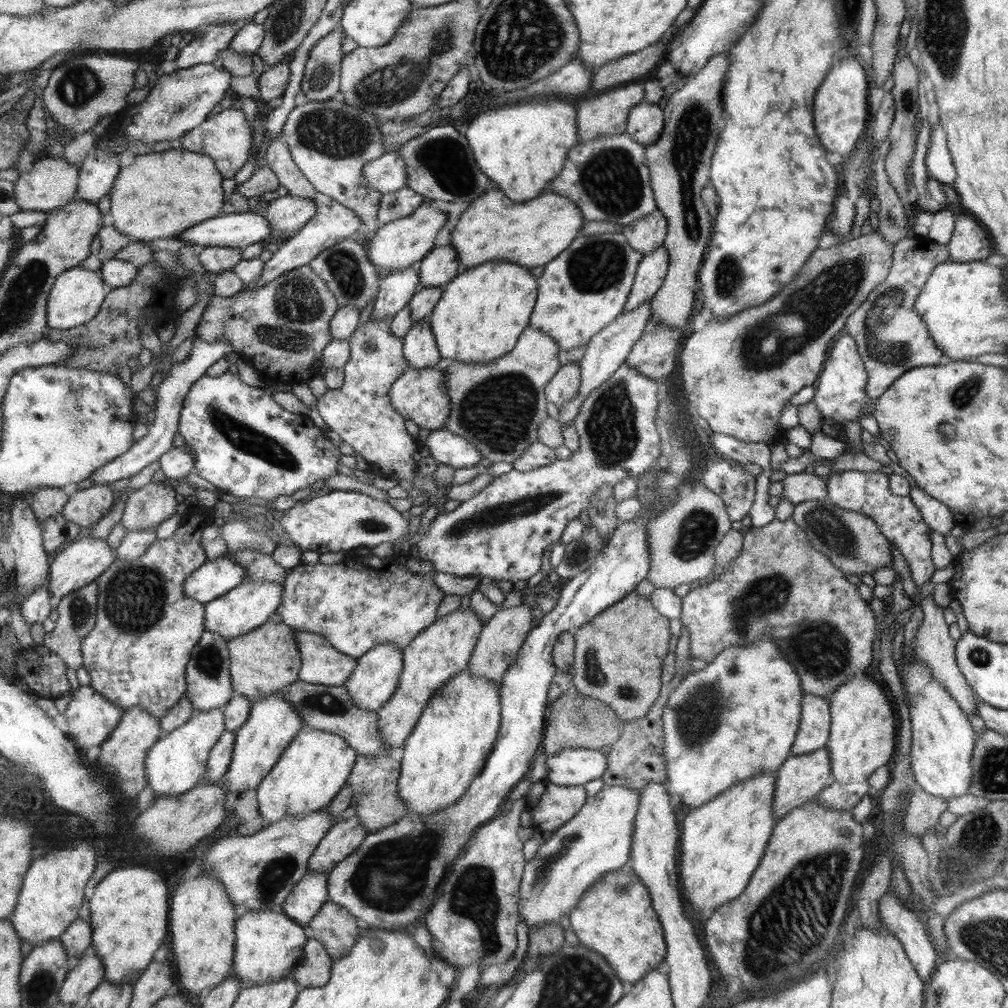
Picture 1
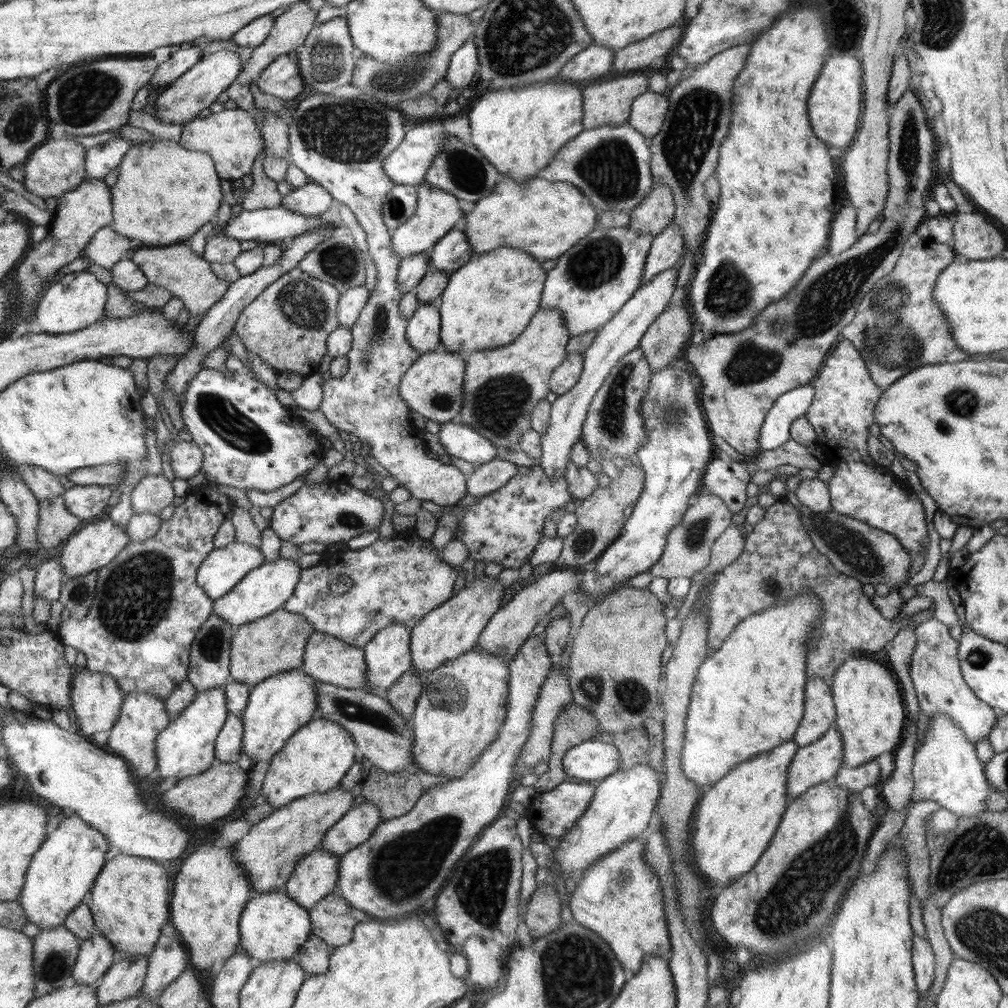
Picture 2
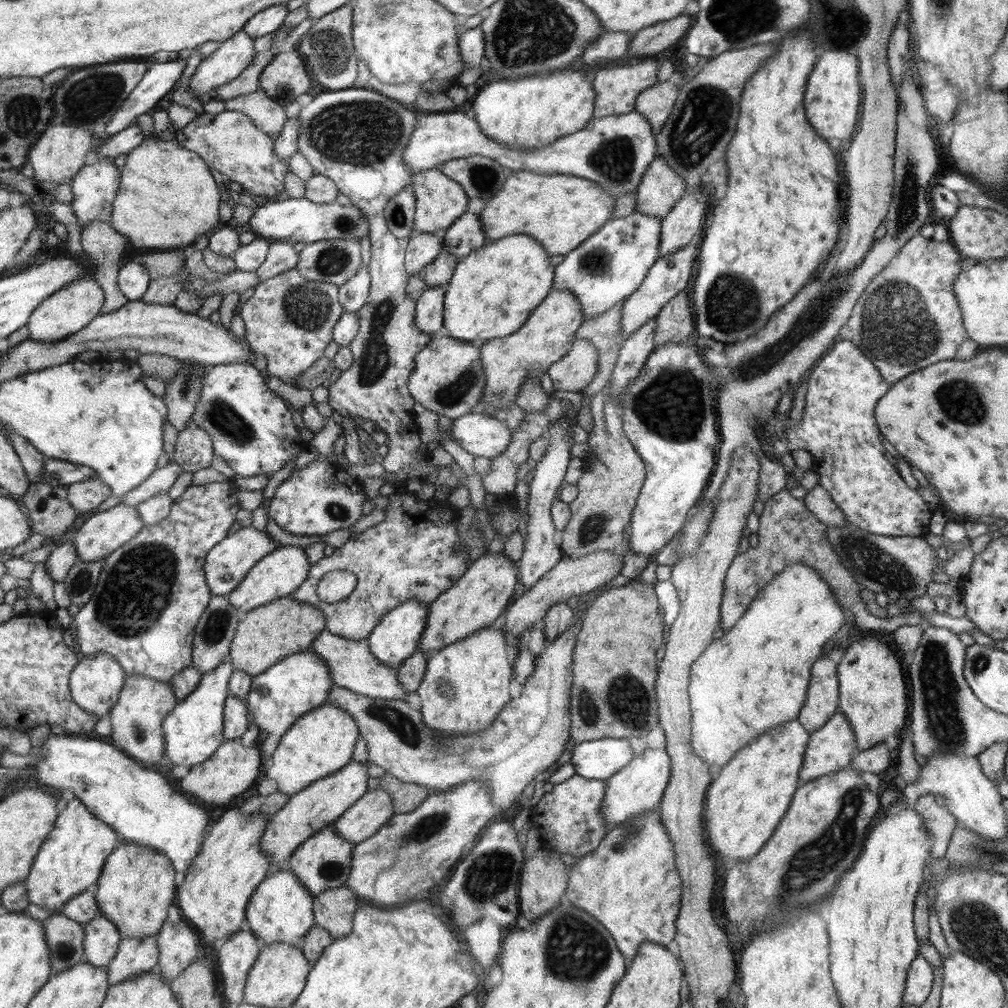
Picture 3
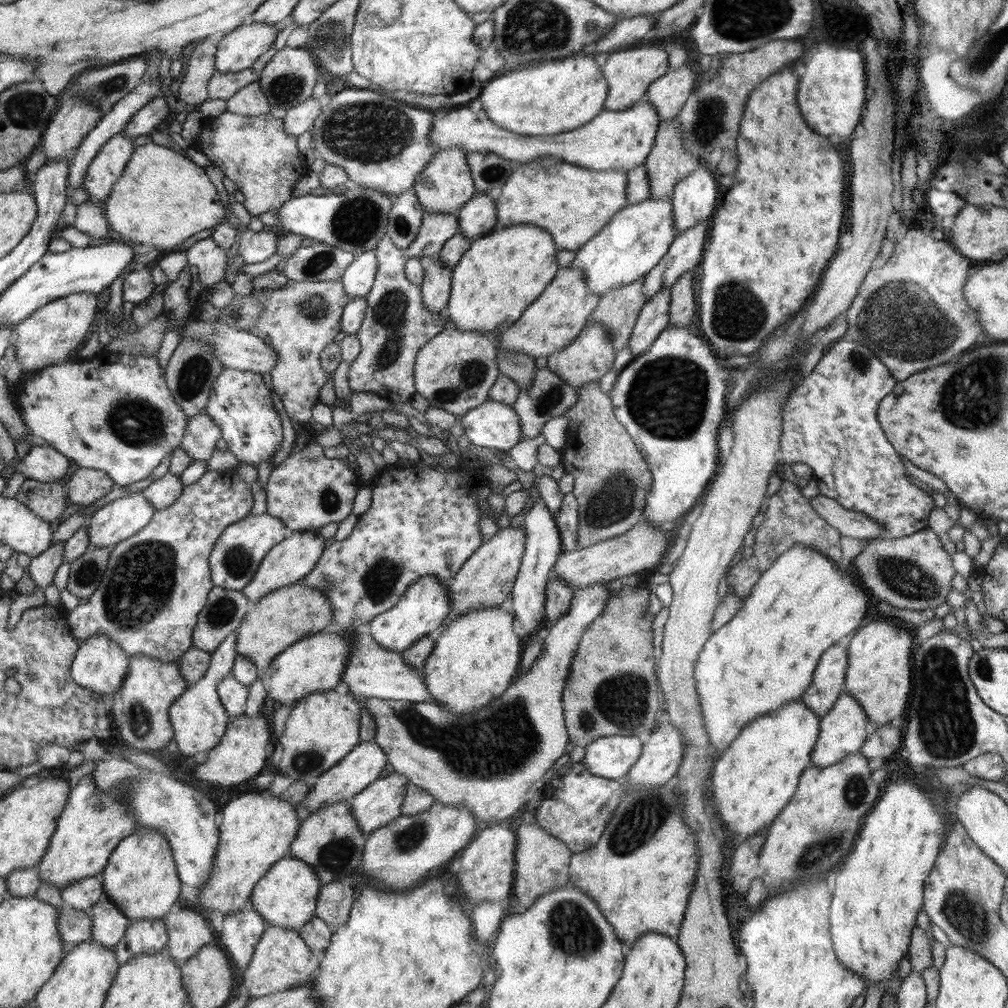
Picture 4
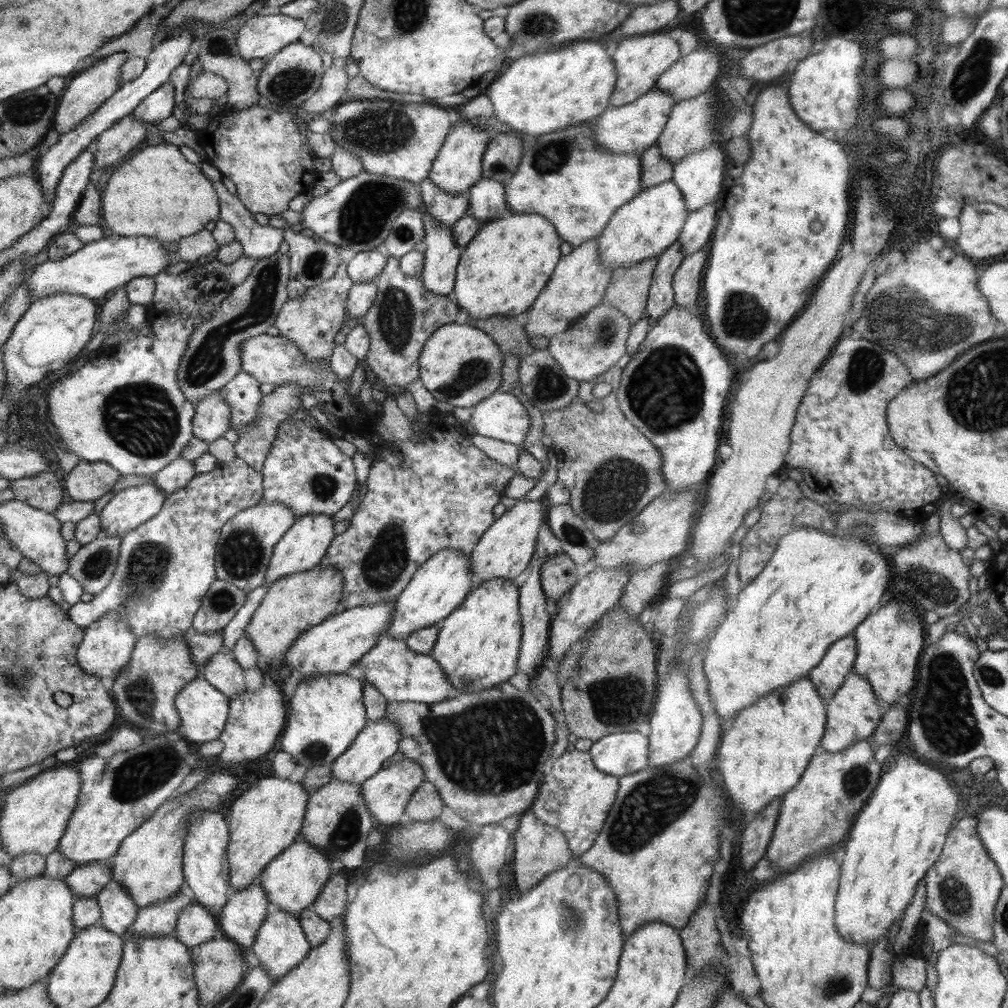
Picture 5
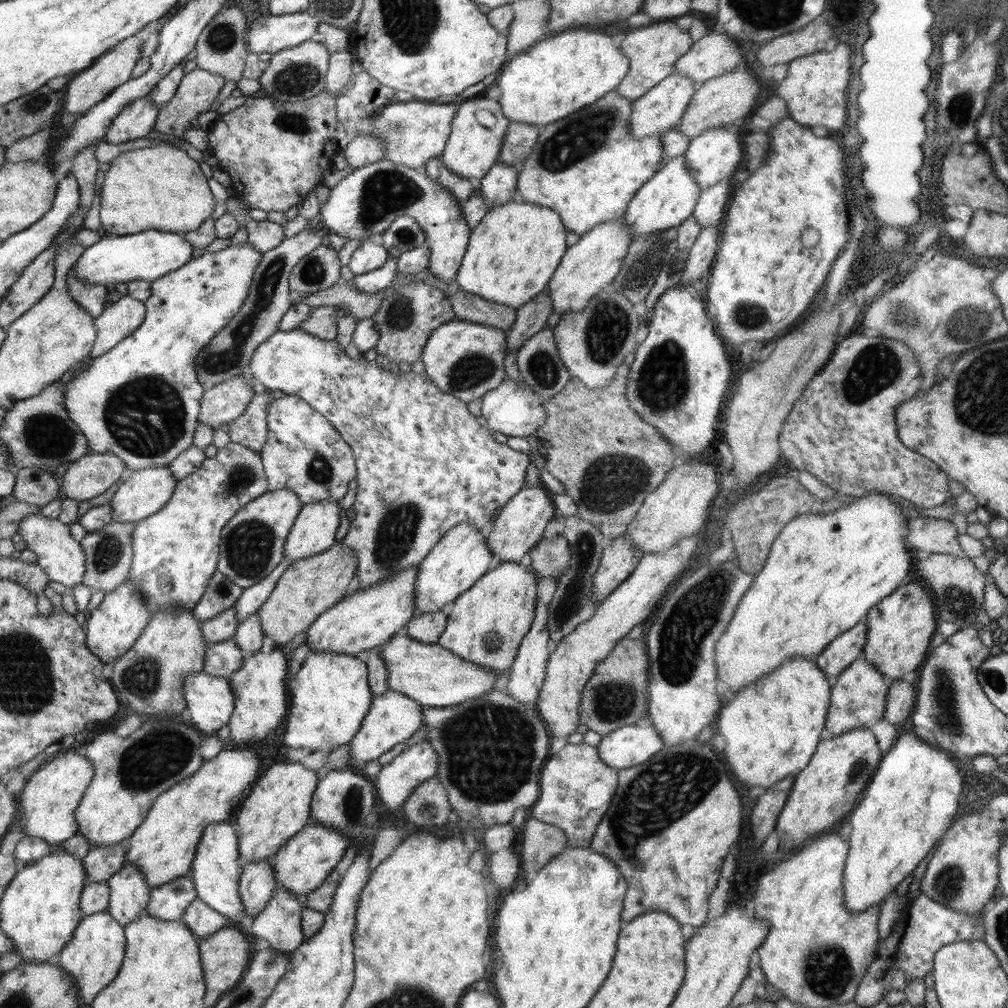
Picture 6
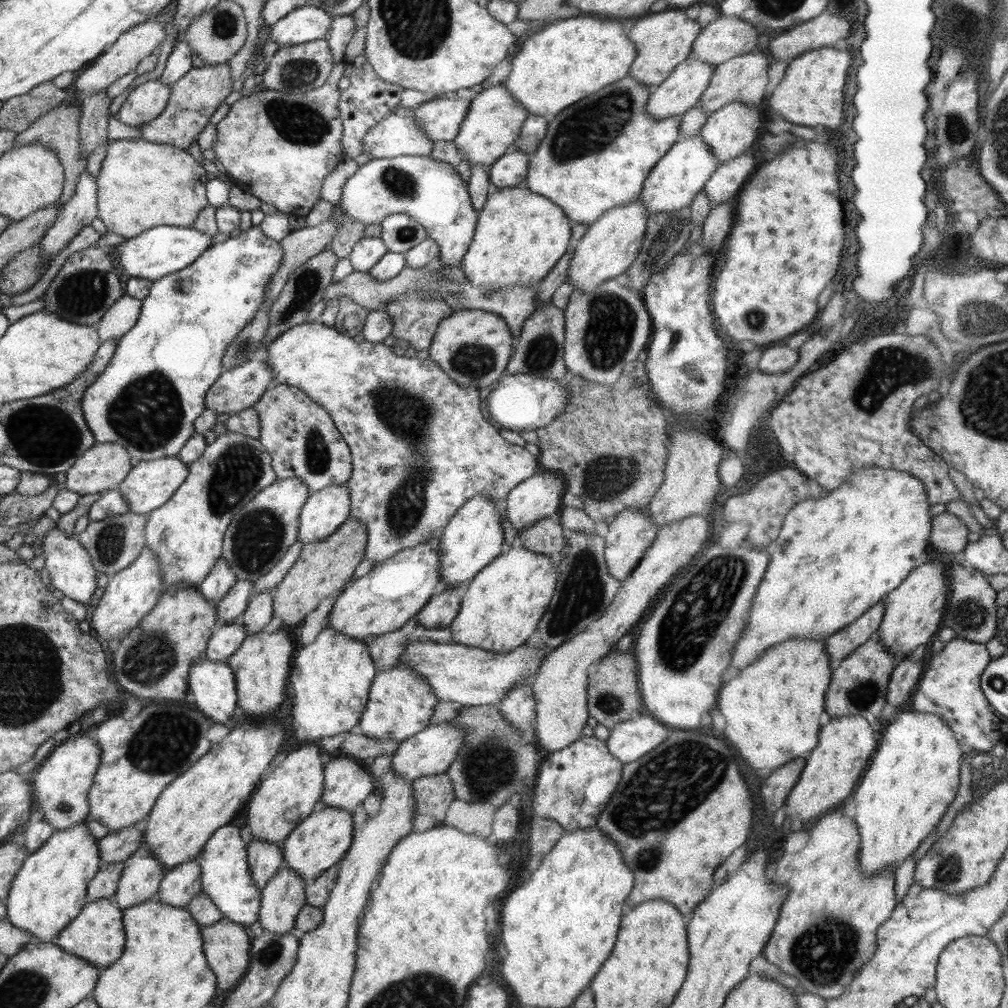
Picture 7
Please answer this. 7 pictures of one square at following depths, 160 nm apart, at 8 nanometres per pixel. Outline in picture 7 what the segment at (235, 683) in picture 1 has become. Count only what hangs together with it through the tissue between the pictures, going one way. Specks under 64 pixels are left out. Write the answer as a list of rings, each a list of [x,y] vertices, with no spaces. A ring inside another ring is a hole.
[[[349,517],[324,540],[304,545],[296,562],[273,590],[274,617],[280,618],[281,627],[290,630],[300,626],[302,618],[314,612],[322,598],[336,594],[365,558],[366,543],[365,524]]]

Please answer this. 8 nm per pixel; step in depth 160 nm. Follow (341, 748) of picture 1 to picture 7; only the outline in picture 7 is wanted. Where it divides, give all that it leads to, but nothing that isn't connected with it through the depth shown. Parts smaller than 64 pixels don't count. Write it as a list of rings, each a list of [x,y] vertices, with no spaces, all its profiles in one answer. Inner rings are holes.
[[[328,625],[293,659],[289,682],[294,692],[292,730],[298,740],[317,743],[327,736],[349,732],[359,724],[377,673],[368,641],[350,638]]]

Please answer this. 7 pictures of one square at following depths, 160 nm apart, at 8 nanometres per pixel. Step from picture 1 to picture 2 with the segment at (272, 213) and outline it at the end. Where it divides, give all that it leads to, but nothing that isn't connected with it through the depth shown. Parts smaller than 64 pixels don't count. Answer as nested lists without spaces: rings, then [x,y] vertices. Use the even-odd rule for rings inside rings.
[[[308,182],[282,198],[281,206],[302,216],[322,216],[334,197],[319,184]]]

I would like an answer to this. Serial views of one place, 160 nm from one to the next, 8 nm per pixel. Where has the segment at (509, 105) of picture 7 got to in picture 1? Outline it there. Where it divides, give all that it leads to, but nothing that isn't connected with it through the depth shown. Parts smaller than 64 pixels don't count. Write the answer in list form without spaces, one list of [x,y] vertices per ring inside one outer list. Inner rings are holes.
[[[429,202],[420,205],[412,214],[387,222],[376,231],[375,237],[366,242],[370,262],[382,273],[408,268],[413,262],[422,260],[434,247],[434,238],[449,222],[448,213],[430,207]]]

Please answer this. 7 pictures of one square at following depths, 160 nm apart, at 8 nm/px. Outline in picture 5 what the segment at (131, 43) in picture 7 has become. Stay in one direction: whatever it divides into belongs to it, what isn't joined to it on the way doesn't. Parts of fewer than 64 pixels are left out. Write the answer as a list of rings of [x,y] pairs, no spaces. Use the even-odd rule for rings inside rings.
[[[124,52],[109,54],[102,59],[98,59],[82,74],[72,79],[68,88],[59,97],[57,113],[53,118],[53,129],[58,131],[60,135],[64,135],[72,131],[72,129],[76,129],[82,123],[82,120],[86,120],[87,116],[94,114],[98,107],[102,106],[114,94],[114,91],[119,88],[121,68],[128,56]]]

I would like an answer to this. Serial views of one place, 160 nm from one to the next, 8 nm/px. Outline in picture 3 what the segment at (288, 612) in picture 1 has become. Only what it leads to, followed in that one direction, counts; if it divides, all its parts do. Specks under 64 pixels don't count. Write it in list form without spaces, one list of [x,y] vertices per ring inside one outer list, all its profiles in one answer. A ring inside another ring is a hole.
[[[404,484],[395,485],[395,487],[392,489],[386,490],[386,493],[388,493],[390,502],[388,503],[387,509],[384,510],[386,514],[385,521],[382,521],[381,523],[378,523],[374,526],[370,526],[363,532],[358,533],[356,539],[350,538],[349,541],[347,541],[342,547],[336,548],[331,556],[319,559],[318,562],[310,567],[306,580],[290,595],[298,602],[307,602],[312,606],[316,606],[316,609],[320,609],[320,611],[324,613],[324,617],[326,617],[325,628],[328,629],[332,634],[342,638],[347,638],[348,640],[362,640],[363,638],[367,639],[371,635],[372,630],[374,630],[374,627],[380,622],[380,620],[382,620],[384,615],[390,612],[390,610],[396,609],[396,606],[404,604],[407,600],[419,600],[424,604],[430,604],[439,594],[442,594],[445,590],[448,590],[448,588],[450,588],[469,567],[468,562],[470,561],[466,552],[467,546],[462,542],[462,540],[460,540],[460,537],[458,537],[458,533],[456,531],[459,518],[458,511],[449,511],[442,508],[442,506],[440,506],[442,503],[439,501],[418,501],[418,499],[414,497],[416,492],[409,492],[404,487]],[[333,570],[347,570],[353,572],[357,576],[357,585],[352,591],[352,594],[349,594],[346,598],[344,598],[344,600],[339,600],[338,602],[328,604],[326,602],[322,602],[318,598],[316,589],[319,585],[320,579],[324,576],[324,574],[327,572],[332,572]]]

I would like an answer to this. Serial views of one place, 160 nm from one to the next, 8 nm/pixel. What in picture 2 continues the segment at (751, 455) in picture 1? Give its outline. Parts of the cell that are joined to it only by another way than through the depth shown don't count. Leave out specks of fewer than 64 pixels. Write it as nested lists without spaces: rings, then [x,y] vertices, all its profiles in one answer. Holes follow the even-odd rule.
[[[809,384],[783,393],[766,413],[759,436],[761,450],[774,450],[790,440],[790,425],[812,405],[814,388]]]

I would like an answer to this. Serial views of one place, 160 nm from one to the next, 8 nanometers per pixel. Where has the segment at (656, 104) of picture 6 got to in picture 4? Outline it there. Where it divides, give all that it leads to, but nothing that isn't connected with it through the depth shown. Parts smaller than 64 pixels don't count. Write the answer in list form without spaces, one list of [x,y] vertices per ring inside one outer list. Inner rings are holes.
[[[645,99],[626,110],[602,110],[590,122],[570,132],[541,137],[528,137],[512,133],[492,123],[483,111],[472,112],[470,108],[432,111],[432,130],[429,141],[438,151],[447,148],[461,148],[467,154],[472,152],[493,152],[515,165],[534,162],[539,156],[553,156],[564,162],[591,168],[592,170],[632,170],[645,164],[652,152],[661,118],[656,109]]]

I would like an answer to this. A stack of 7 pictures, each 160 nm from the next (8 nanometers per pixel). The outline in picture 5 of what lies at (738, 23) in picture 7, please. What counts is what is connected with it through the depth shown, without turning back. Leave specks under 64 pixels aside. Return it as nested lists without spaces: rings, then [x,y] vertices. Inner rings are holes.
[[[706,43],[686,56],[681,56],[668,70],[657,78],[657,88],[661,88],[668,94],[673,94],[675,102],[688,100],[702,94],[708,87],[713,86],[720,76],[726,73],[720,70],[720,58],[716,52],[712,52],[712,46]]]

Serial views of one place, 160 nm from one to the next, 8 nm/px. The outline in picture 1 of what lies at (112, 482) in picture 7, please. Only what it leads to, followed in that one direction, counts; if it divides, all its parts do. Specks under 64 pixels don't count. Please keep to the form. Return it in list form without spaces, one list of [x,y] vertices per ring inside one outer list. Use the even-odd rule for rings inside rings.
[[[107,485],[79,489],[63,506],[63,515],[74,524],[86,528],[95,525],[114,506],[114,492]]]

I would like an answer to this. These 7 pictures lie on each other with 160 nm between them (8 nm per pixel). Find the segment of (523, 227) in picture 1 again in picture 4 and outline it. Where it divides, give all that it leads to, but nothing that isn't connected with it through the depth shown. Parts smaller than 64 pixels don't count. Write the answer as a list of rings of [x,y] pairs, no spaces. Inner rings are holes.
[[[539,156],[534,162],[515,165],[510,178],[503,184],[500,197],[495,200],[497,223],[494,228],[533,224],[552,235],[558,251],[577,251],[580,246],[598,234],[616,212],[625,207],[626,185],[627,173],[623,170],[592,170],[564,162],[561,158]]]

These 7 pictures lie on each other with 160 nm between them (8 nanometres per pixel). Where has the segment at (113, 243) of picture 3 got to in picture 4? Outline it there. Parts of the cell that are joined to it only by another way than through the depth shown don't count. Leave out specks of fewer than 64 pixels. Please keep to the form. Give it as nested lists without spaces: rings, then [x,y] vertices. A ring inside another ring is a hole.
[[[88,200],[78,205],[73,227],[84,234],[89,234],[92,238],[92,246],[107,243],[110,227],[100,203]]]

